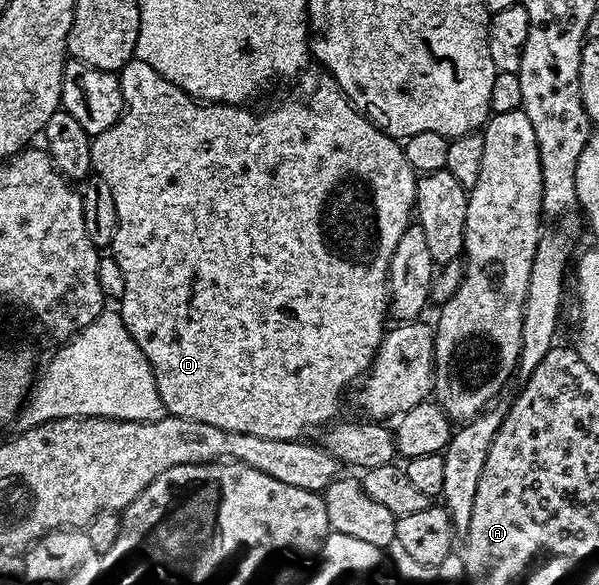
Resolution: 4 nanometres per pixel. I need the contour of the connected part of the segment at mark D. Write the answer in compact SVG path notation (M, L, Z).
M133 58L120 72L122 81L122 101L124 110L121 117L110 126L104 129L104 133L93 136L90 140L90 165L93 174L104 177L108 189L112 189L112 198L116 201L116 217L118 228L116 237L112 244L112 258L120 265L120 273L124 273L124 293L120 300L122 320L128 329L130 336L136 341L136 345L144 353L144 357L150 363L150 368L156 381L156 389L160 393L160 401L164 401L164 409L167 416L175 415L181 419L200 421L204 425L216 425L216 429L224 429L232 433L252 433L252 437L272 437L273 439L302 439L305 431L313 427L321 428L331 421L339 418L338 410L342 407L342 394L346 391L349 383L357 384L365 376L374 363L378 347L382 344L382 336L388 330L388 312L390 310L390 262L392 253L396 253L396 245L400 245L400 237L404 237L404 229L410 226L412 216L415 214L414 198L418 188L418 179L412 165L402 152L402 143L386 135L382 129L371 123L359 108L355 107L345 93L340 90L333 79L326 77L324 81L311 93L307 99L282 99L263 111L249 111L251 108L246 105L235 105L232 103L207 103L192 98L184 93L172 81L160 77L152 65L145 63L143 59Z

